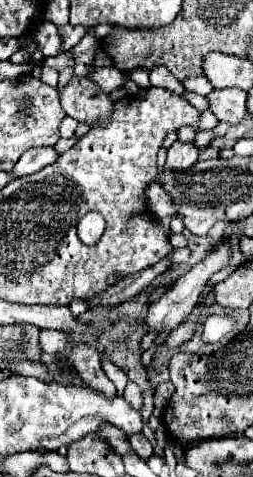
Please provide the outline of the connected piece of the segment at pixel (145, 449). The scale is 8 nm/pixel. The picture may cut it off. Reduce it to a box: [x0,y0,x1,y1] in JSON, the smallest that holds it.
[129,434,155,460]

